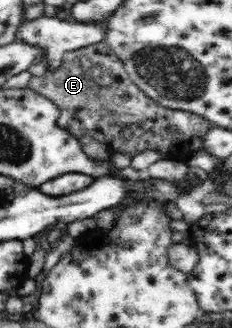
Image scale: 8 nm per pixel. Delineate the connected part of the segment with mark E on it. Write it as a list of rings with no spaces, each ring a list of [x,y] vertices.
[[[105,41],[99,44],[81,46],[76,50],[69,50],[63,55],[63,63],[55,71],[45,71],[43,77],[31,77],[29,89],[48,97],[55,102],[61,110],[58,123],[60,127],[68,130],[71,136],[80,139],[87,136],[95,139],[116,153],[136,156],[150,149],[158,151],[164,160],[187,162],[194,152],[204,147],[206,134],[214,126],[205,117],[199,116],[189,110],[169,109],[149,98],[126,72],[123,62],[107,47]]]

